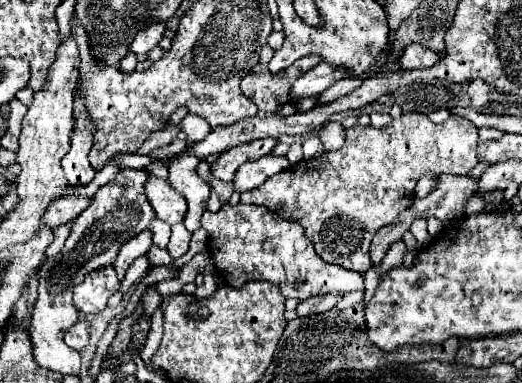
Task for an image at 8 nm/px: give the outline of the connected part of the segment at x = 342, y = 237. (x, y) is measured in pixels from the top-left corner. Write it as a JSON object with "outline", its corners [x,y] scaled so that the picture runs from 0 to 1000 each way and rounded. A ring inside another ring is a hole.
{"outline":[[[778,292],[770,298],[766,308],[751,313],[739,334],[716,334],[716,329],[678,329],[678,334],[667,334],[663,339],[663,371],[651,392],[644,397],[621,397],[617,407],[609,413],[594,413],[594,418],[579,418],[571,423],[567,433],[556,433],[552,444],[540,444],[525,460],[517,460],[502,486],[494,486],[490,496],[475,496],[475,501],[464,501],[464,527],[471,533],[502,533],[502,538],[513,538],[513,548],[525,548],[533,554],[540,569],[548,574],[559,574],[559,580],[571,580],[579,595],[582,595],[582,611],[586,621],[602,637],[602,653],[609,658],[613,674],[621,674],[625,684],[632,689],[644,689],[644,695],[655,695],[655,700],[667,700],[667,705],[678,705],[678,710],[701,710],[713,700],[713,679],[709,679],[709,632],[713,632],[713,616],[739,585],[747,585],[770,548],[778,548],[789,527],[793,527],[793,486],[797,475],[805,470],[805,460],[820,454],[820,449],[831,449],[831,454],[870,454],[870,460],[897,460],[900,444],[916,428],[916,413],[912,413],[912,371],[916,371],[916,334],[897,319],[893,308],[881,308],[881,303],[862,303],[854,319],[847,324],[831,324],[820,313],[816,298],[805,298],[805,292]]]}

